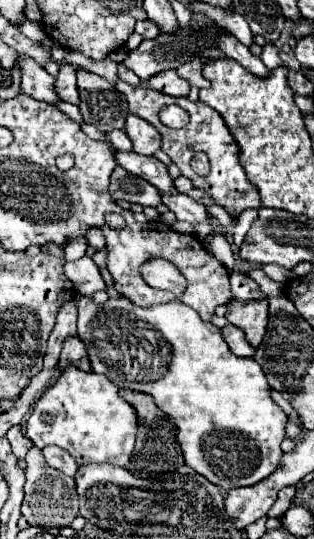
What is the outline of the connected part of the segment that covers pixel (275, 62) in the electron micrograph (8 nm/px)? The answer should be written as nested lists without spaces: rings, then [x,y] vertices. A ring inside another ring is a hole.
[[[267,42],[265,44],[265,48],[263,48],[263,54],[261,54],[261,60],[267,64],[267,68],[269,70],[275,70],[275,68],[279,68],[283,62],[281,62],[281,58],[279,58],[279,50],[275,48],[275,44],[271,44],[271,42]]]

